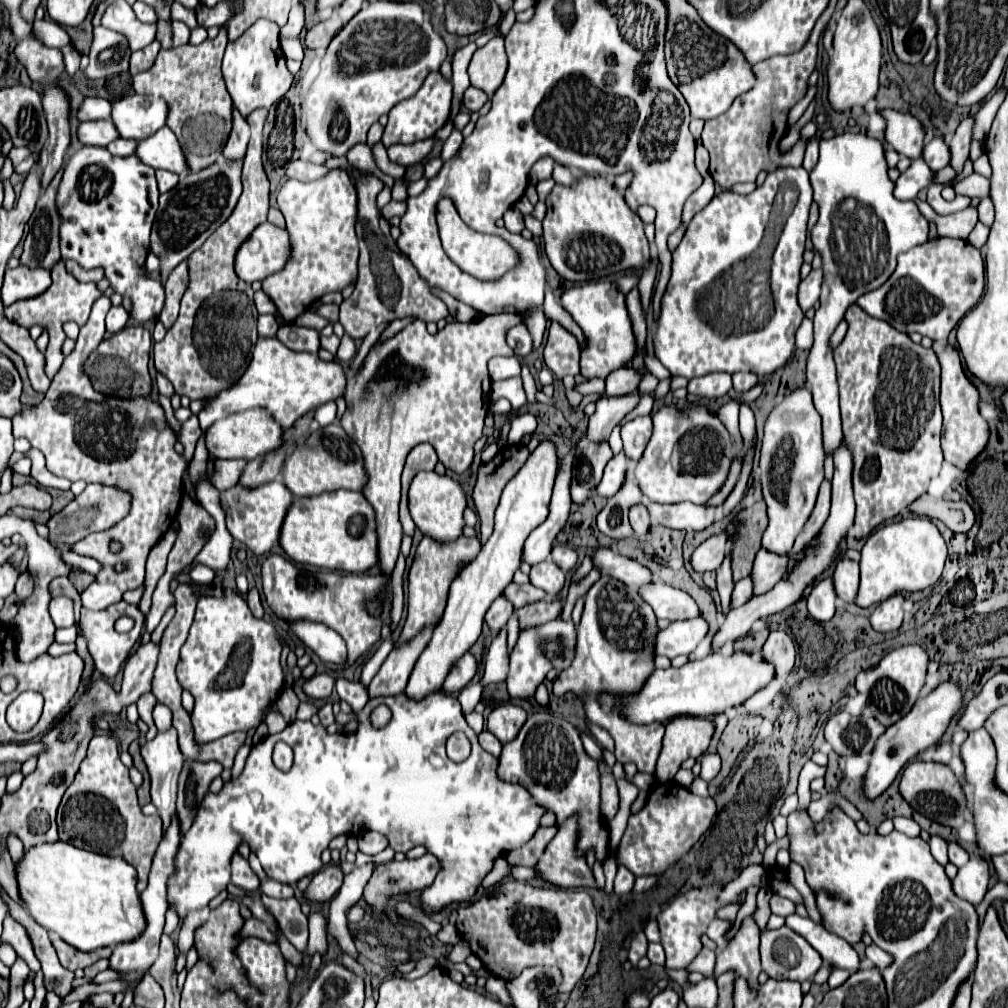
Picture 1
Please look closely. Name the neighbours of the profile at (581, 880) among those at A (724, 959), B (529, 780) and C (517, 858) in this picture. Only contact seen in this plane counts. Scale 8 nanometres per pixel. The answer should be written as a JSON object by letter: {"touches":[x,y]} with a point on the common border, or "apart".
{"A":"apart","B":{"touches":[579,831]},"C":{"touches":[546,847]}}

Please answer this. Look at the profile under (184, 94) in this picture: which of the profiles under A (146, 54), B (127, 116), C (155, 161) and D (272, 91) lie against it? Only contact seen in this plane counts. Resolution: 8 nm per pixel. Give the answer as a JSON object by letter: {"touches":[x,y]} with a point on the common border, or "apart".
{"A":{"touches":[151,64]},"B":{"touches":[157,97]},"C":{"touches":[180,147]},"D":{"touches":[223,76]}}

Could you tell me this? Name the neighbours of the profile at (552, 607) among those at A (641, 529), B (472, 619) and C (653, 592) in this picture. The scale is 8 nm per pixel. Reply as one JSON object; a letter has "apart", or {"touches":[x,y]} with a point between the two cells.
{"A":"apart","B":"apart","C":"apart"}

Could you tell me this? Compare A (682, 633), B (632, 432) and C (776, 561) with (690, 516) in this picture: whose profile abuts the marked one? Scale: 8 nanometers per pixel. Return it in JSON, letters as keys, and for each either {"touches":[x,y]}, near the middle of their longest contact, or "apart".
{"A":"apart","B":"apart","C":"apart"}

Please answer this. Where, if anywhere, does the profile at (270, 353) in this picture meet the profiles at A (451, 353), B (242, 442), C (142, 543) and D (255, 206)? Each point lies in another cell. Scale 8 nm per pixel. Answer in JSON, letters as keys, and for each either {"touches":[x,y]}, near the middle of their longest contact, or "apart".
{"A":{"touches":[345,385]},"B":{"touches":[247,410]},"C":{"touches":[199,424]},"D":{"touches":[239,376]}}

